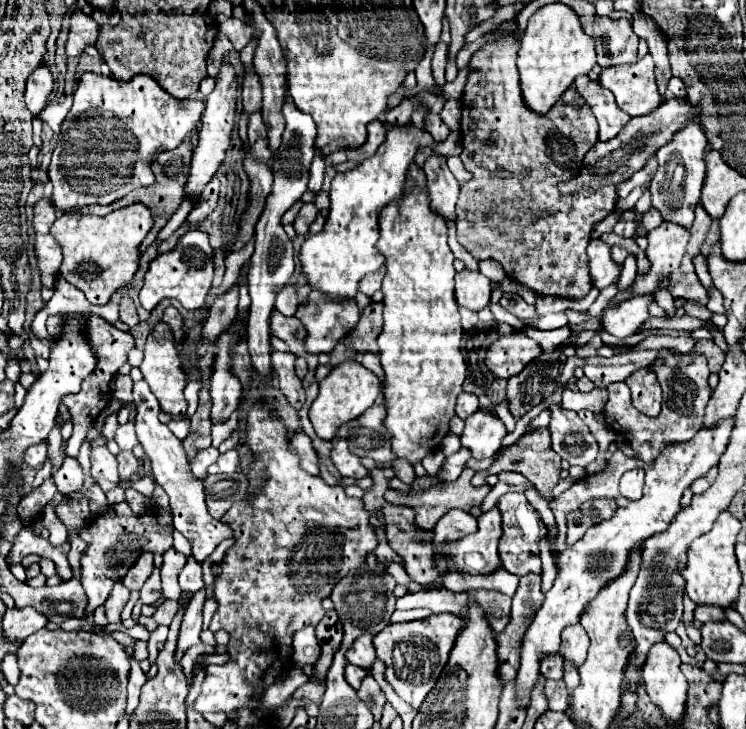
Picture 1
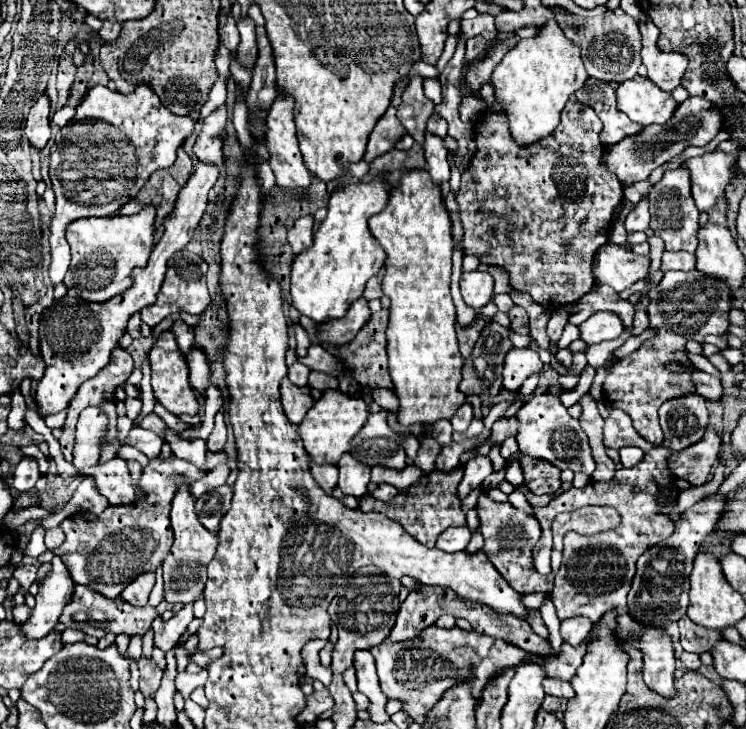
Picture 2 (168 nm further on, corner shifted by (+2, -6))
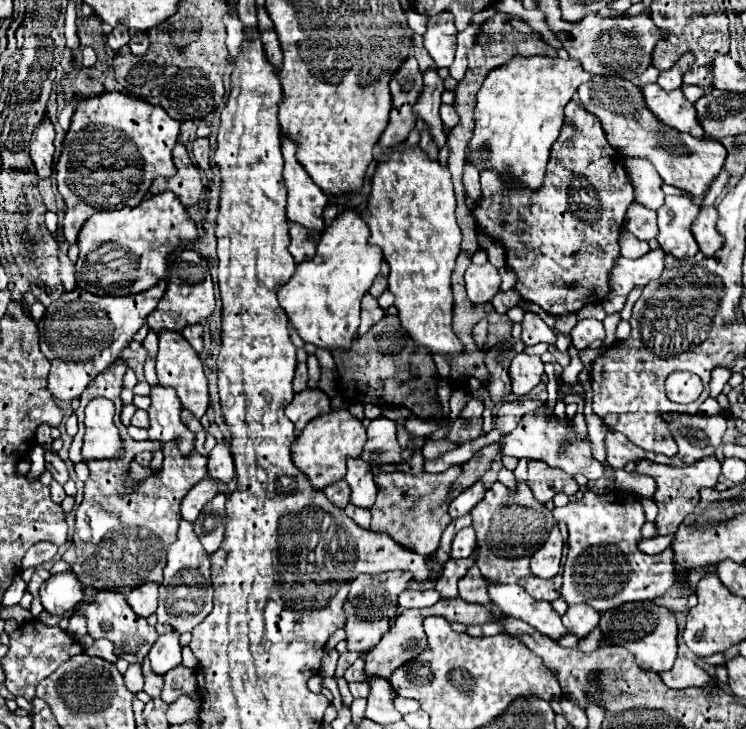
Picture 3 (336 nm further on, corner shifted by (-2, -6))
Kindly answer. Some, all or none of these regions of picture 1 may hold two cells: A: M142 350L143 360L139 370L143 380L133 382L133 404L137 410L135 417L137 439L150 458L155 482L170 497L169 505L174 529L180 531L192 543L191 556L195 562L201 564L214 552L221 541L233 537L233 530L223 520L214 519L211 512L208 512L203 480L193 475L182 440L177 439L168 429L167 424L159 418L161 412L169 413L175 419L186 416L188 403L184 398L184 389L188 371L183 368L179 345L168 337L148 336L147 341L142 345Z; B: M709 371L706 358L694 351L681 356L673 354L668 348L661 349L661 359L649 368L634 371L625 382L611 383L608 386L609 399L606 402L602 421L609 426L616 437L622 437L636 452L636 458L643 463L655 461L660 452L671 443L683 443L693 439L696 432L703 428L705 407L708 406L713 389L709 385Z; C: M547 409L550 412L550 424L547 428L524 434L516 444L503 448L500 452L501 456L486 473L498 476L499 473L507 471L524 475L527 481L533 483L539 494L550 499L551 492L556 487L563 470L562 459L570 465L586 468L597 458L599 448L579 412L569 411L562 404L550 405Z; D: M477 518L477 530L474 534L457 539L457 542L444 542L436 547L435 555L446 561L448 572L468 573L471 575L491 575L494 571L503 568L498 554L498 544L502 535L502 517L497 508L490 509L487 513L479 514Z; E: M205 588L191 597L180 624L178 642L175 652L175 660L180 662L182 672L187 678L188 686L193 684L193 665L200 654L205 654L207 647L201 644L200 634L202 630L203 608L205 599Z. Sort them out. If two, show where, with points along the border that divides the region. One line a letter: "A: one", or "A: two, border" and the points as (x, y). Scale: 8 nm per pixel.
A: two, border (142, 380), (149, 387), (161, 411)
B: two, border (648, 368), (655, 373), (662, 391), (660, 411), (654, 417), (633, 406), (625, 382)
C: two, border (547, 428), (551, 448), (561, 459)
D: one
E: two, border (200, 644), (193, 644), (178, 660)

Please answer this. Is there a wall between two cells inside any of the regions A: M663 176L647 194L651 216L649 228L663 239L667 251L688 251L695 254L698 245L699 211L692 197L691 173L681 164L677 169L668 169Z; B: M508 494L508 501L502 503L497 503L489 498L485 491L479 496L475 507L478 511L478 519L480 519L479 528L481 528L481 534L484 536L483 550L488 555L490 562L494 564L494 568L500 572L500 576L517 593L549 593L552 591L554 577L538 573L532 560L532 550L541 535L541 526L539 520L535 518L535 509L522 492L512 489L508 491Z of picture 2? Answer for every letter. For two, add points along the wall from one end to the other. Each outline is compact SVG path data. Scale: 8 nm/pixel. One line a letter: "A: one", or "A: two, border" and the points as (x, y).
A: one
B: two, border (507, 501), (521, 509), (534, 517)

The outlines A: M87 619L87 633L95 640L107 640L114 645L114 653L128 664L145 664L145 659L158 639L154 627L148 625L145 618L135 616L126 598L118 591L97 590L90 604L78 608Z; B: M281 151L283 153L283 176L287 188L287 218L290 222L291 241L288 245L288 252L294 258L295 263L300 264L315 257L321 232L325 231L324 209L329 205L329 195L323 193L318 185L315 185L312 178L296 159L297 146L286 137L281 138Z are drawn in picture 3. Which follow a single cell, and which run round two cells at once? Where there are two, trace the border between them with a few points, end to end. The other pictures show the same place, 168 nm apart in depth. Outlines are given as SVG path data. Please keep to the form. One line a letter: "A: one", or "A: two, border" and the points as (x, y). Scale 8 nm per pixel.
A: one
B: two, border (290, 223), (300, 224), (303, 227), (320, 232)

